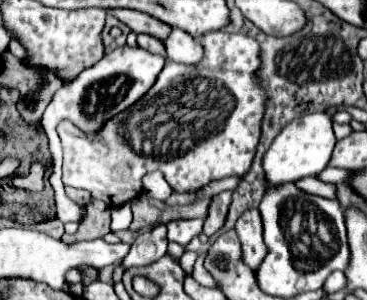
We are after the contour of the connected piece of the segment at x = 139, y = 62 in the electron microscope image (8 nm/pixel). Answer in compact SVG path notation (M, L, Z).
M123 46L113 50L111 54L105 54L97 64L85 68L77 78L63 84L53 94L41 120L45 134L47 132L55 134L55 126L61 120L69 120L77 124L77 128L81 128L85 134L89 132L99 134L105 120L111 120L113 116L117 116L117 112L123 112L125 108L133 106L153 86L163 64L165 64L163 56L149 54L143 48Z

